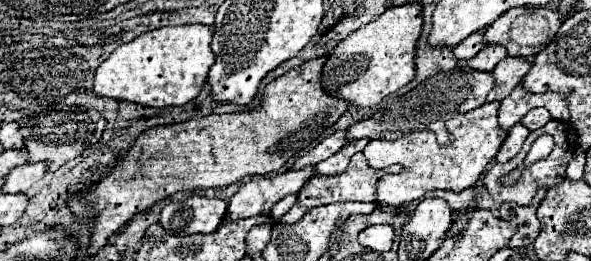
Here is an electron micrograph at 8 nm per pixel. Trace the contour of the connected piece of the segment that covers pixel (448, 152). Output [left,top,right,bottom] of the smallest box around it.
[364,102,508,206]

